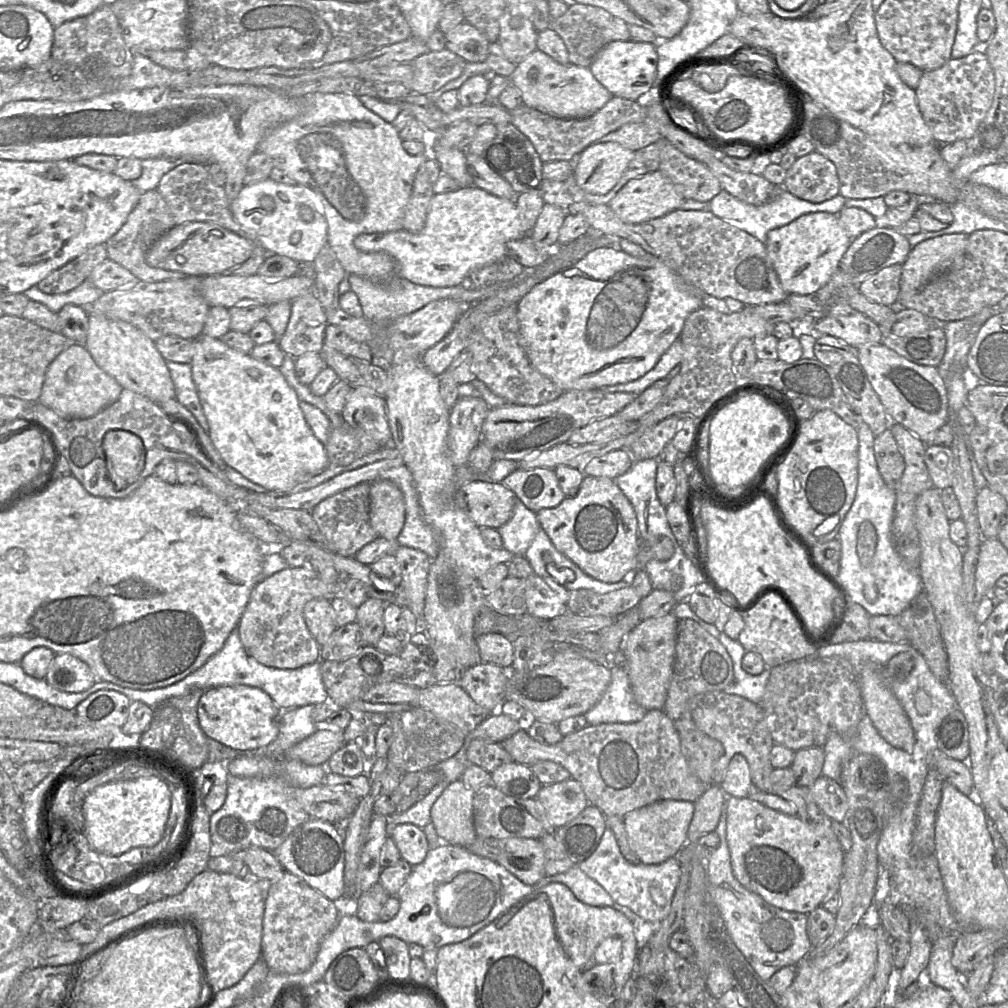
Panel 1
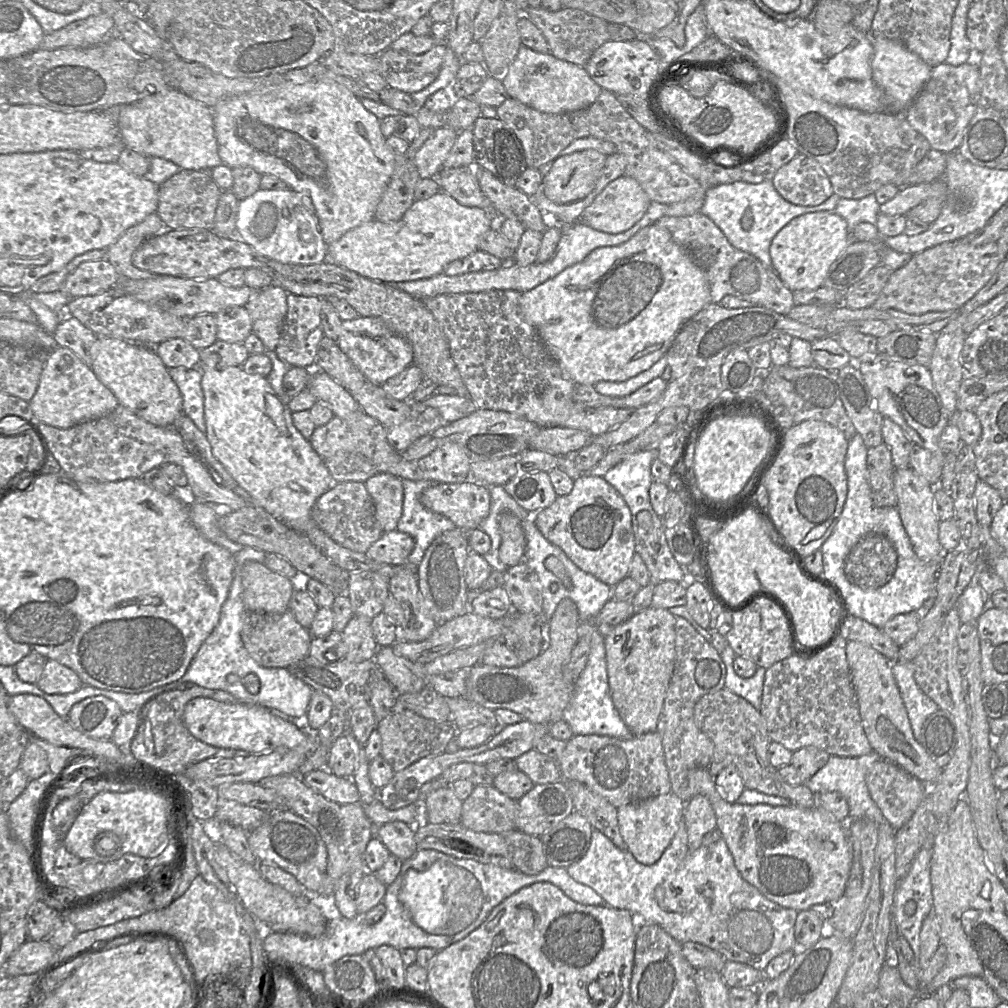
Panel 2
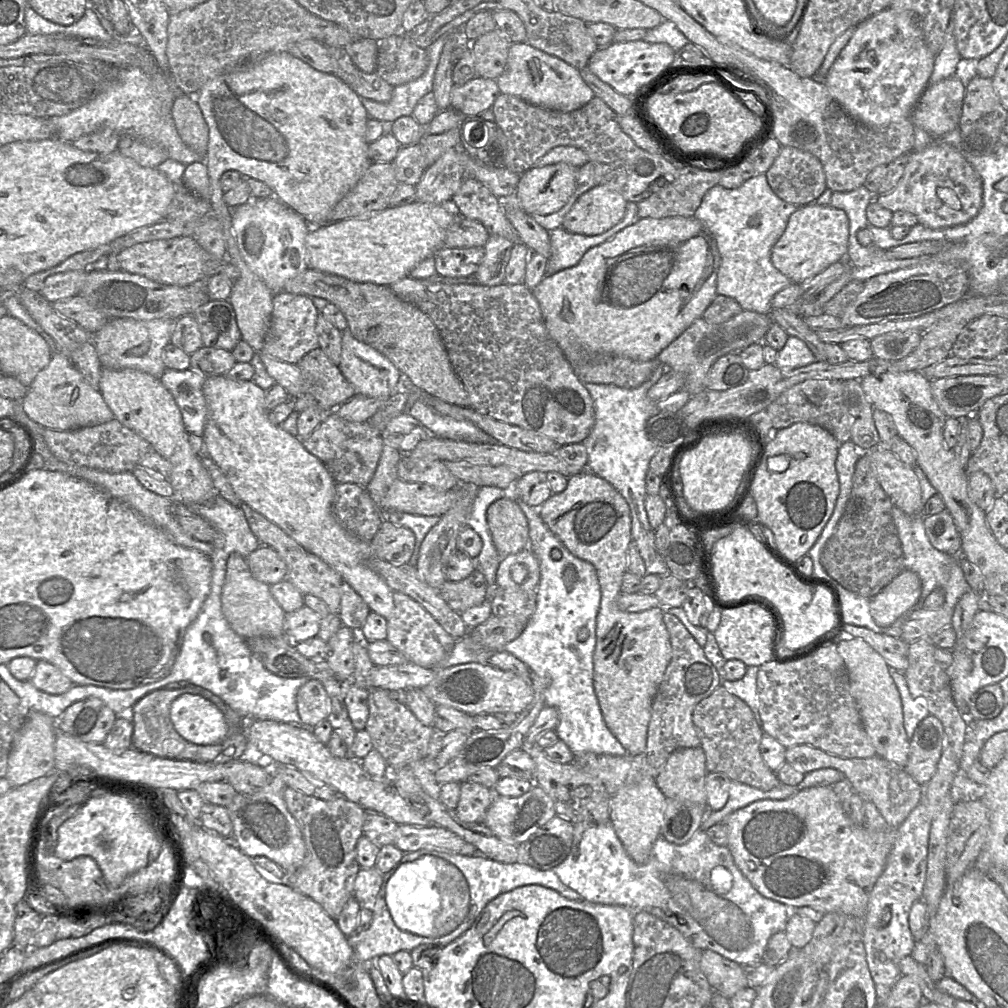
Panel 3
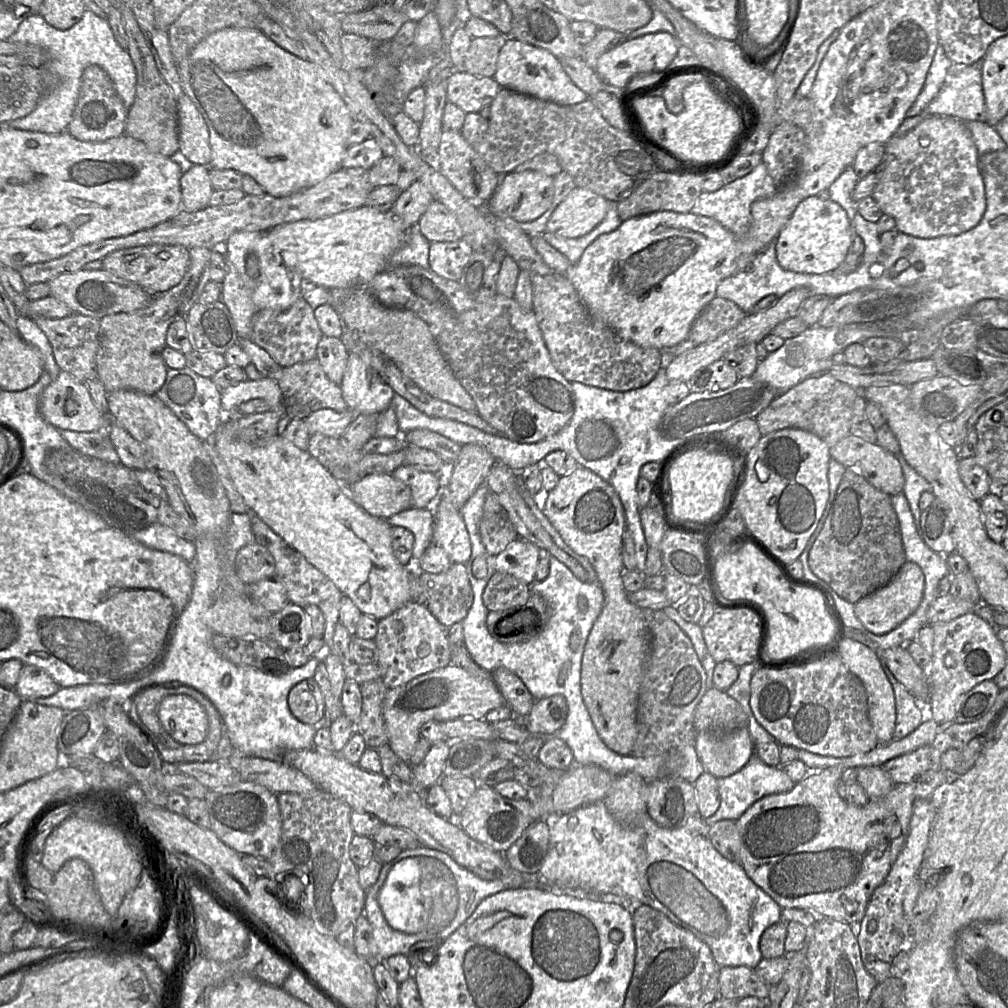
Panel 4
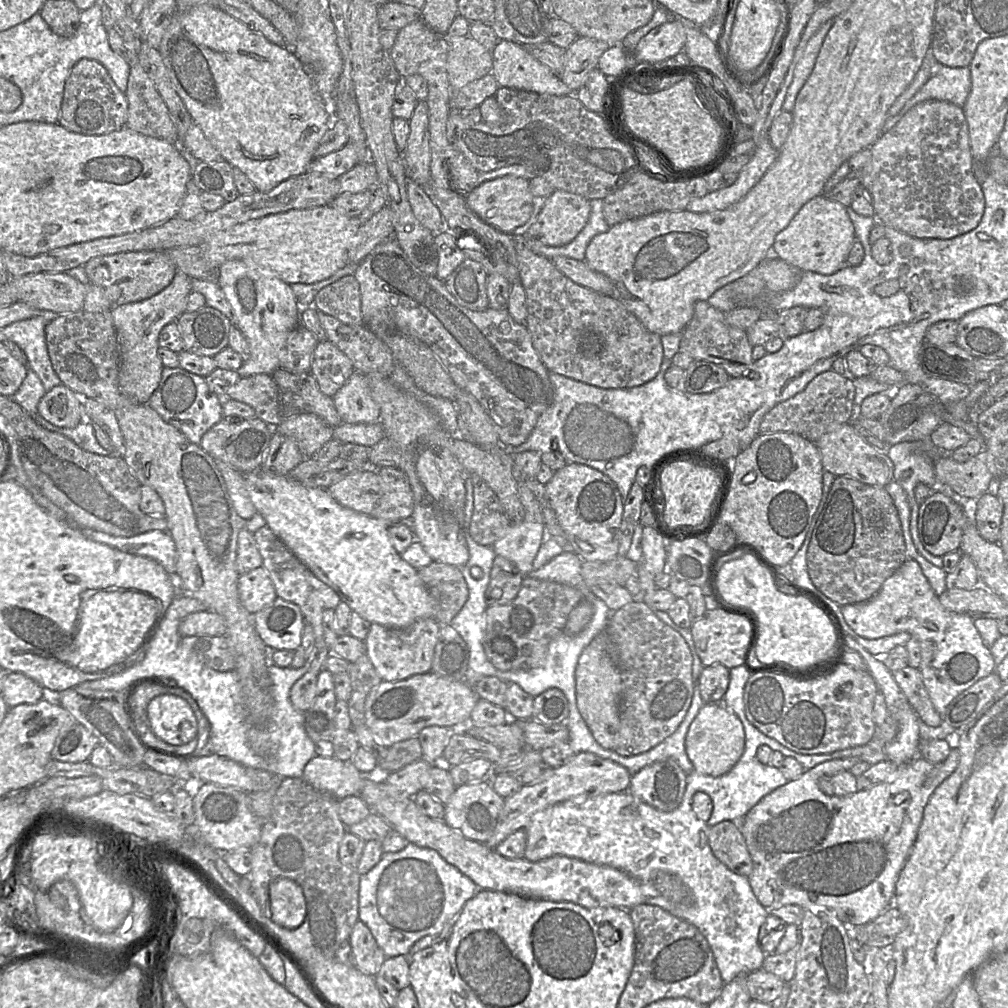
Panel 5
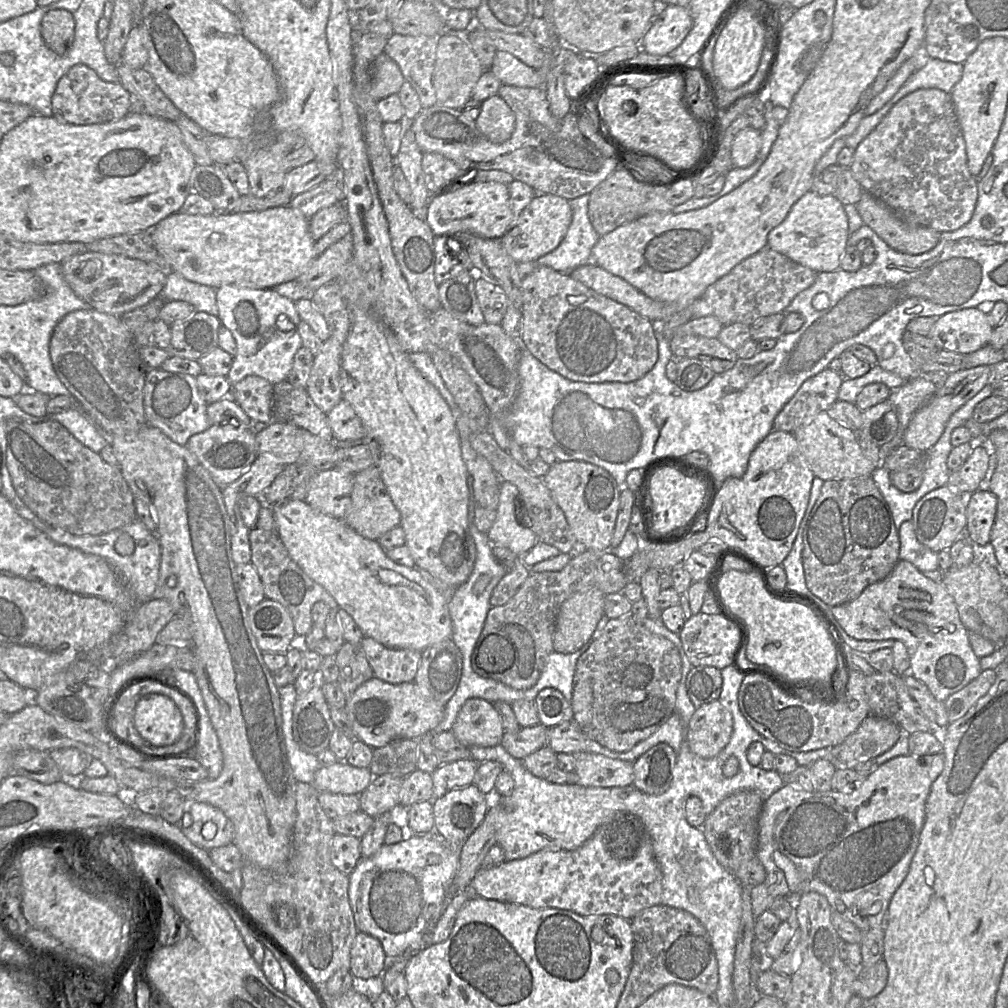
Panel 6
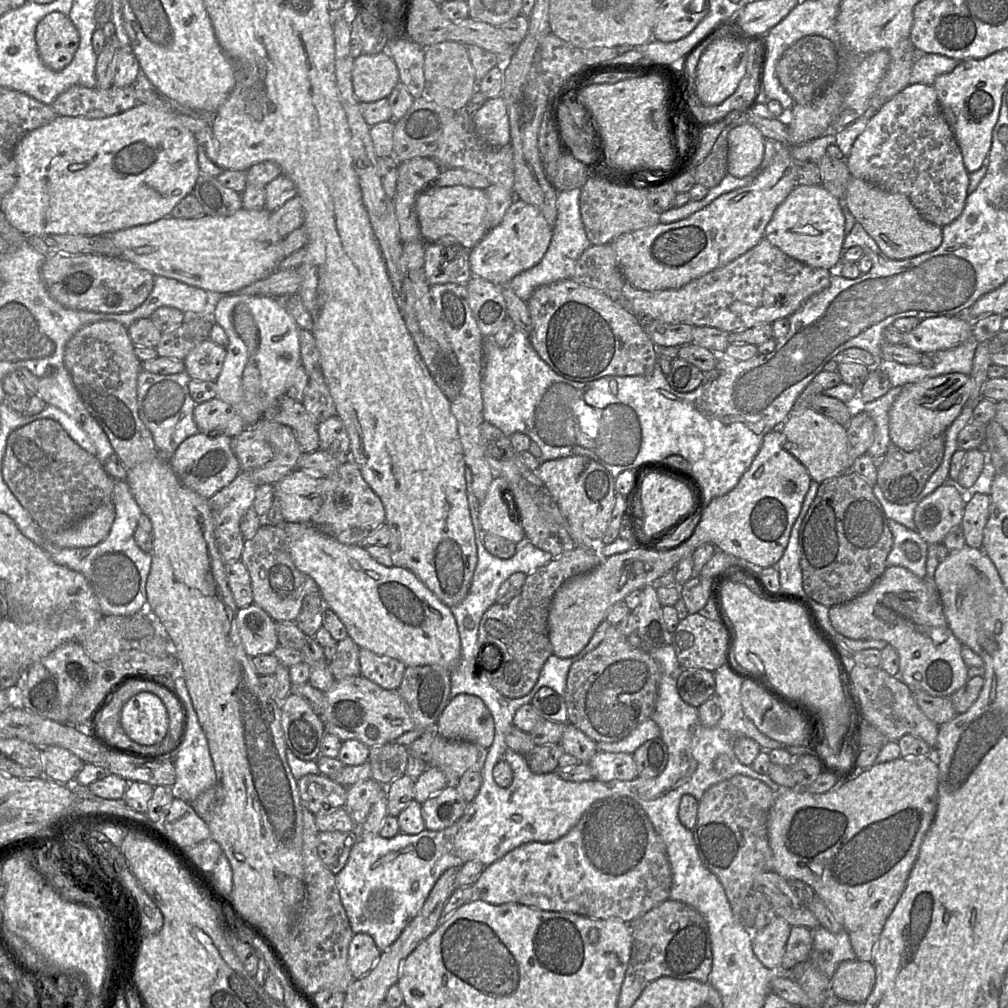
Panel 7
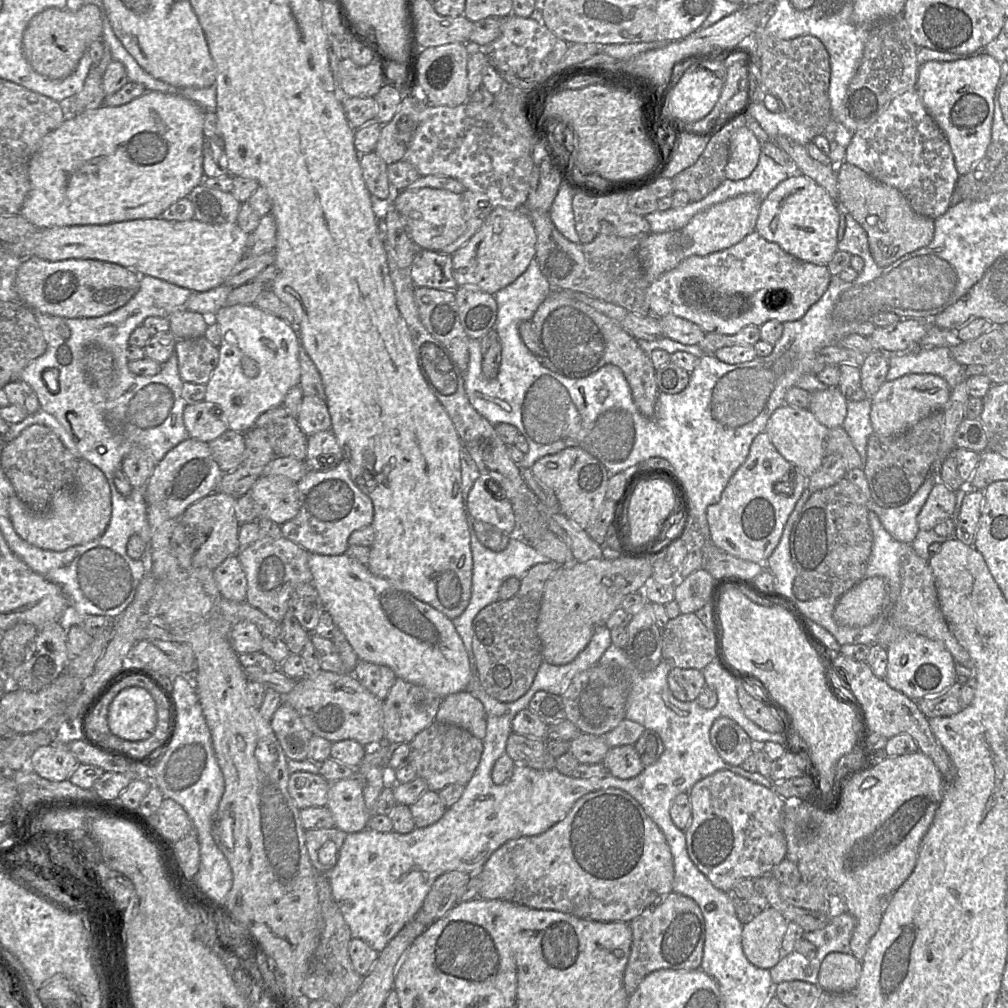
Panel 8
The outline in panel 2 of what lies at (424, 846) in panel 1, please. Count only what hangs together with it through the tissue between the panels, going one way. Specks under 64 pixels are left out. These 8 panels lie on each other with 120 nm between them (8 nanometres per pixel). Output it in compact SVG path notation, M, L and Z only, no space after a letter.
M402 821L388 822L375 827L374 835L386 846L391 854L405 861L417 851L415 829Z

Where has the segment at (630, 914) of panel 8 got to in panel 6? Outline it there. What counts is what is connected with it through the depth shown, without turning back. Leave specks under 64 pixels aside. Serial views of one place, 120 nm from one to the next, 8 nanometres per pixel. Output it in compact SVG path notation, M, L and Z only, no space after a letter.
M619 813L576 849L542 850L523 859L480 868L470 889L476 897L485 899L559 908L579 915L613 914L630 921L640 911L660 904L662 879L642 820L633 813Z

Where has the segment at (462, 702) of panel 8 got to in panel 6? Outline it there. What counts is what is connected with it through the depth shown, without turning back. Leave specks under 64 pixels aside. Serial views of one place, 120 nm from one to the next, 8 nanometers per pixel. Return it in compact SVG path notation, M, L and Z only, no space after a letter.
M470 698L458 712L451 732L466 747L492 747L500 745L504 729L493 703Z

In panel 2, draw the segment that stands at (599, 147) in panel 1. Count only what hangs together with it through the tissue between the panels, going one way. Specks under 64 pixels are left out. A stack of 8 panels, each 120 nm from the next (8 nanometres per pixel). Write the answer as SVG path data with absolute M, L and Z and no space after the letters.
M588 149L556 158L543 170L544 195L557 204L584 199L595 188L607 156Z

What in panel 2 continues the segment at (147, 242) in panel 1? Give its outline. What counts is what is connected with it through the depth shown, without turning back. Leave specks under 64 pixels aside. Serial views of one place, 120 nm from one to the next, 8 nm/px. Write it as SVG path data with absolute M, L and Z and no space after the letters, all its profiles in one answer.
M154 212L142 222L129 228L111 245L105 251L105 259L111 263L121 278L133 280L154 278L158 275L133 265L132 255L145 241L163 230L165 225L158 213Z

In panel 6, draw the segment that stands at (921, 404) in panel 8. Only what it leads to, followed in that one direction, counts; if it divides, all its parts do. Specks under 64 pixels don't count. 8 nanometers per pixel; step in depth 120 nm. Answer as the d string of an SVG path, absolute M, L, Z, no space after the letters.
M990 365L962 369L948 374L944 385L939 387L937 392L912 416L902 436L903 444L920 452L931 448L941 437L952 414L989 383L990 374Z

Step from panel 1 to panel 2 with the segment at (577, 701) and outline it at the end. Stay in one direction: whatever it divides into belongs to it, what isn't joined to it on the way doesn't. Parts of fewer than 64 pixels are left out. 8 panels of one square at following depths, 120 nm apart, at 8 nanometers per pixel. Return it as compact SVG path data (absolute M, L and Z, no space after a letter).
M563 599L546 623L547 644L534 659L512 668L477 664L470 668L463 697L491 710L508 709L535 724L547 724L562 718L569 703L574 681L566 681L563 668L579 640L578 609L570 599Z

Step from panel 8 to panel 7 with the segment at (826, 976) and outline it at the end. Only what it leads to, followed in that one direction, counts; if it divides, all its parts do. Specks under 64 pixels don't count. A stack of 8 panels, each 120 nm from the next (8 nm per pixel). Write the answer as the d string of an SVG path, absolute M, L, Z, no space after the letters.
M858 959L839 964L831 977L831 994L842 1001L864 1003L871 994L876 981L872 962Z

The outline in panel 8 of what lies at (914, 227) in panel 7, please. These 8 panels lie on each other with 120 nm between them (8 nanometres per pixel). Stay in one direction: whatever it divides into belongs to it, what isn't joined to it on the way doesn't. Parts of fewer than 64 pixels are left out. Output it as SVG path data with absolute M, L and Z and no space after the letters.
M848 162L834 165L839 199L868 236L871 255L877 265L886 267L902 256L927 246L934 237L934 219L917 214L896 188L881 183Z

